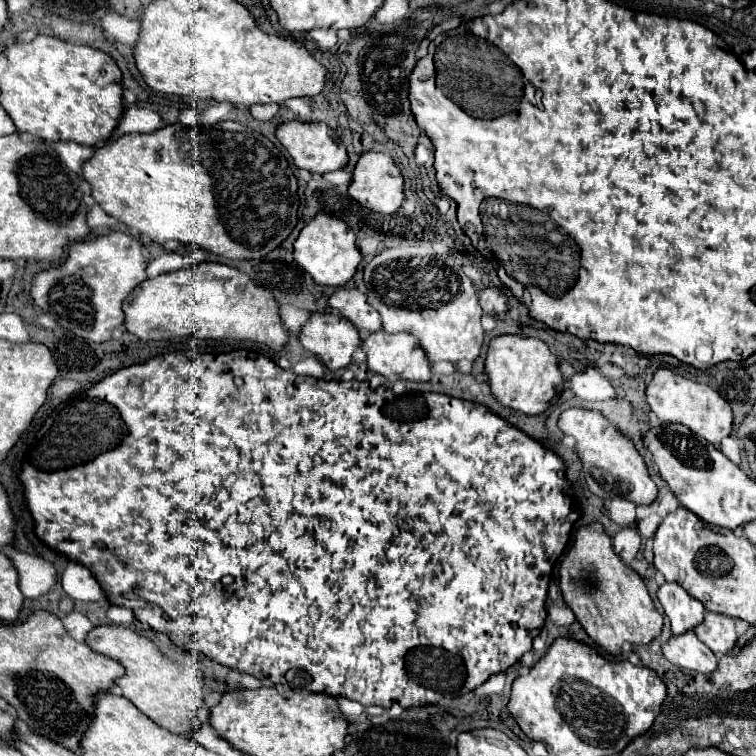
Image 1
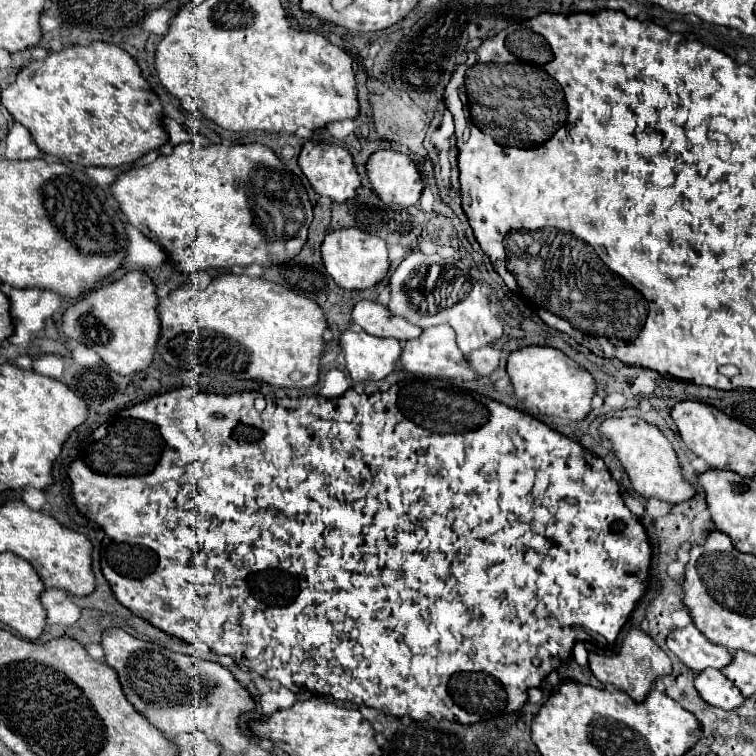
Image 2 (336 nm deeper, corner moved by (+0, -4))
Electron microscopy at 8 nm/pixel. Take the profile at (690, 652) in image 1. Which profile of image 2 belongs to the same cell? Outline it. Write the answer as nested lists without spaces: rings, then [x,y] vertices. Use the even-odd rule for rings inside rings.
[[[712,667],[696,675],[694,687],[698,689],[698,693],[704,701],[708,701],[714,707],[722,707],[726,711],[736,709],[744,701],[738,687],[734,683],[730,683],[720,671],[714,671]]]

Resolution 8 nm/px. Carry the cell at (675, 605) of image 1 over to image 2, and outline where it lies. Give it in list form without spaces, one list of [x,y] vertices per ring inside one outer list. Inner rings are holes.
[[[692,623],[682,629],[672,629],[666,645],[678,659],[682,659],[684,665],[694,669],[696,673],[706,667],[722,669],[732,659],[732,653],[726,647],[710,643]]]

